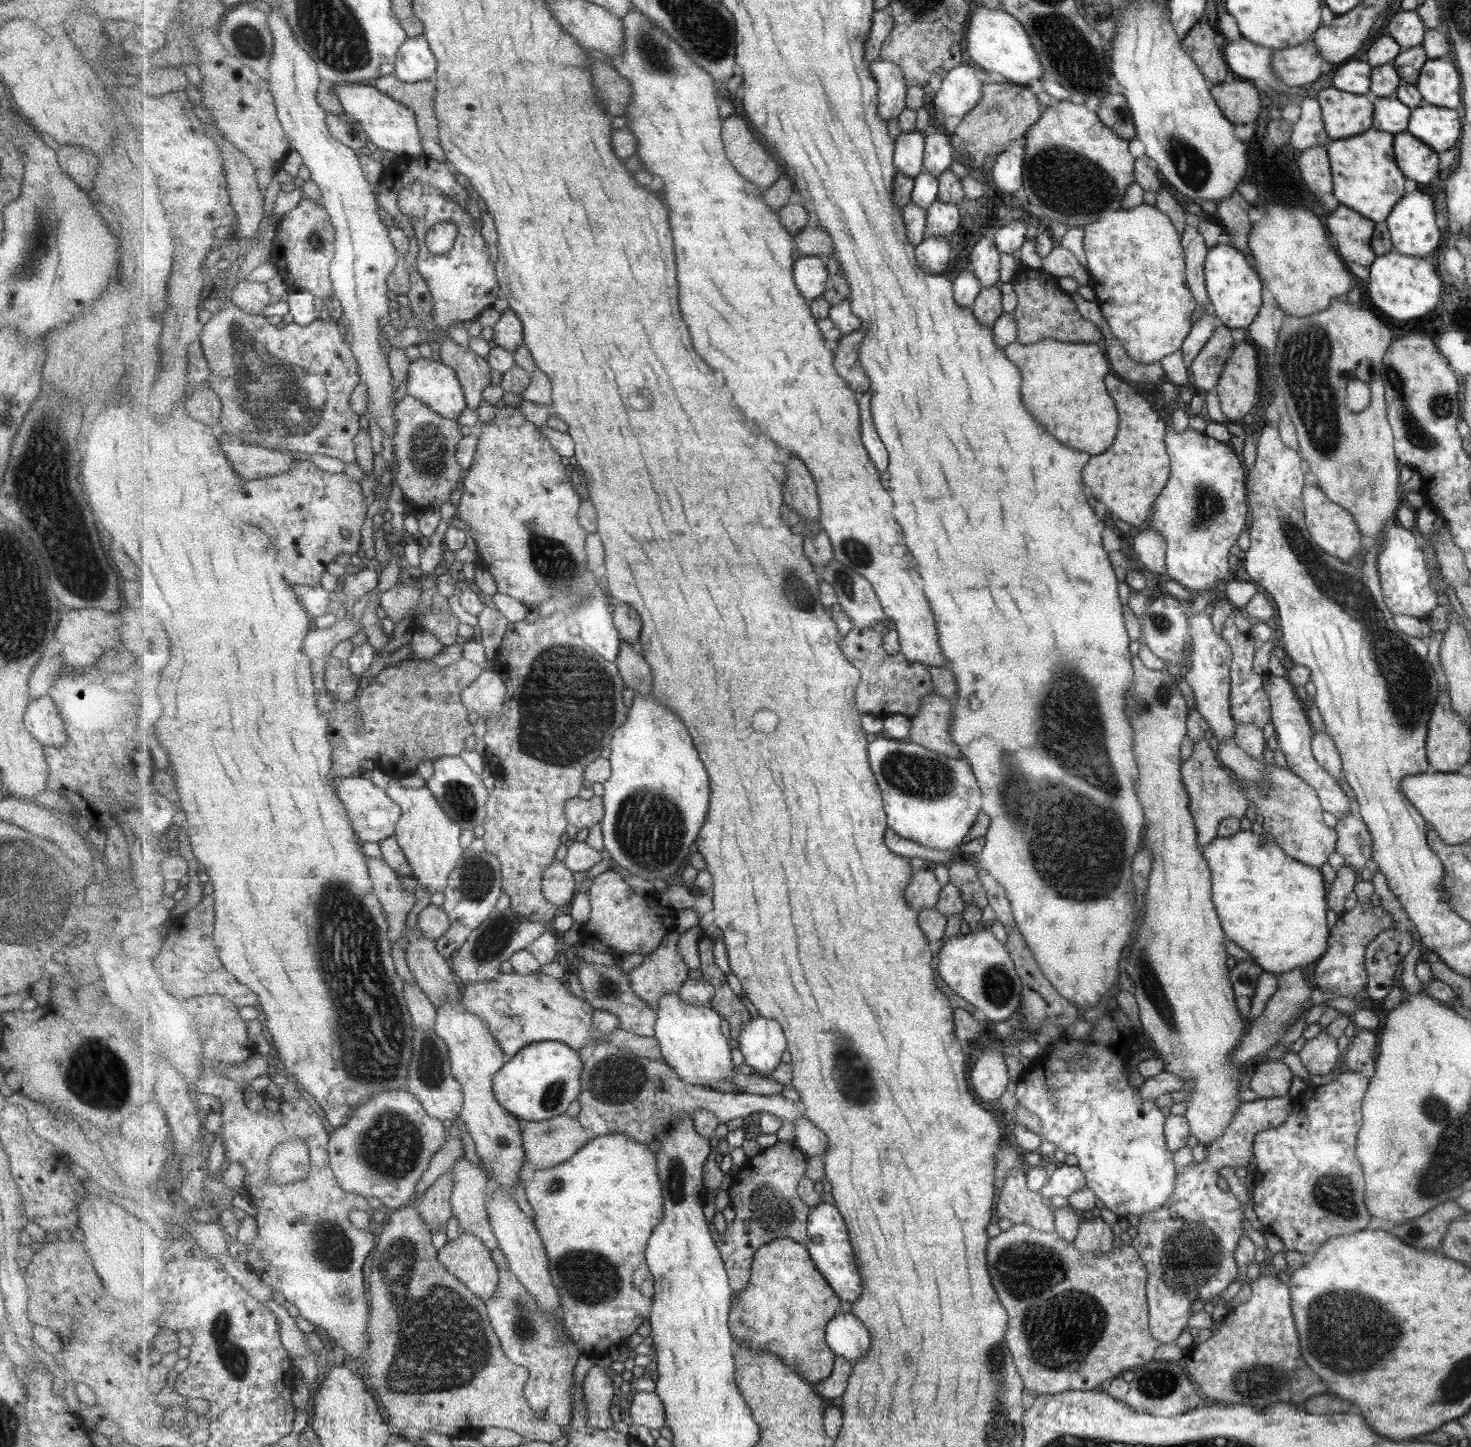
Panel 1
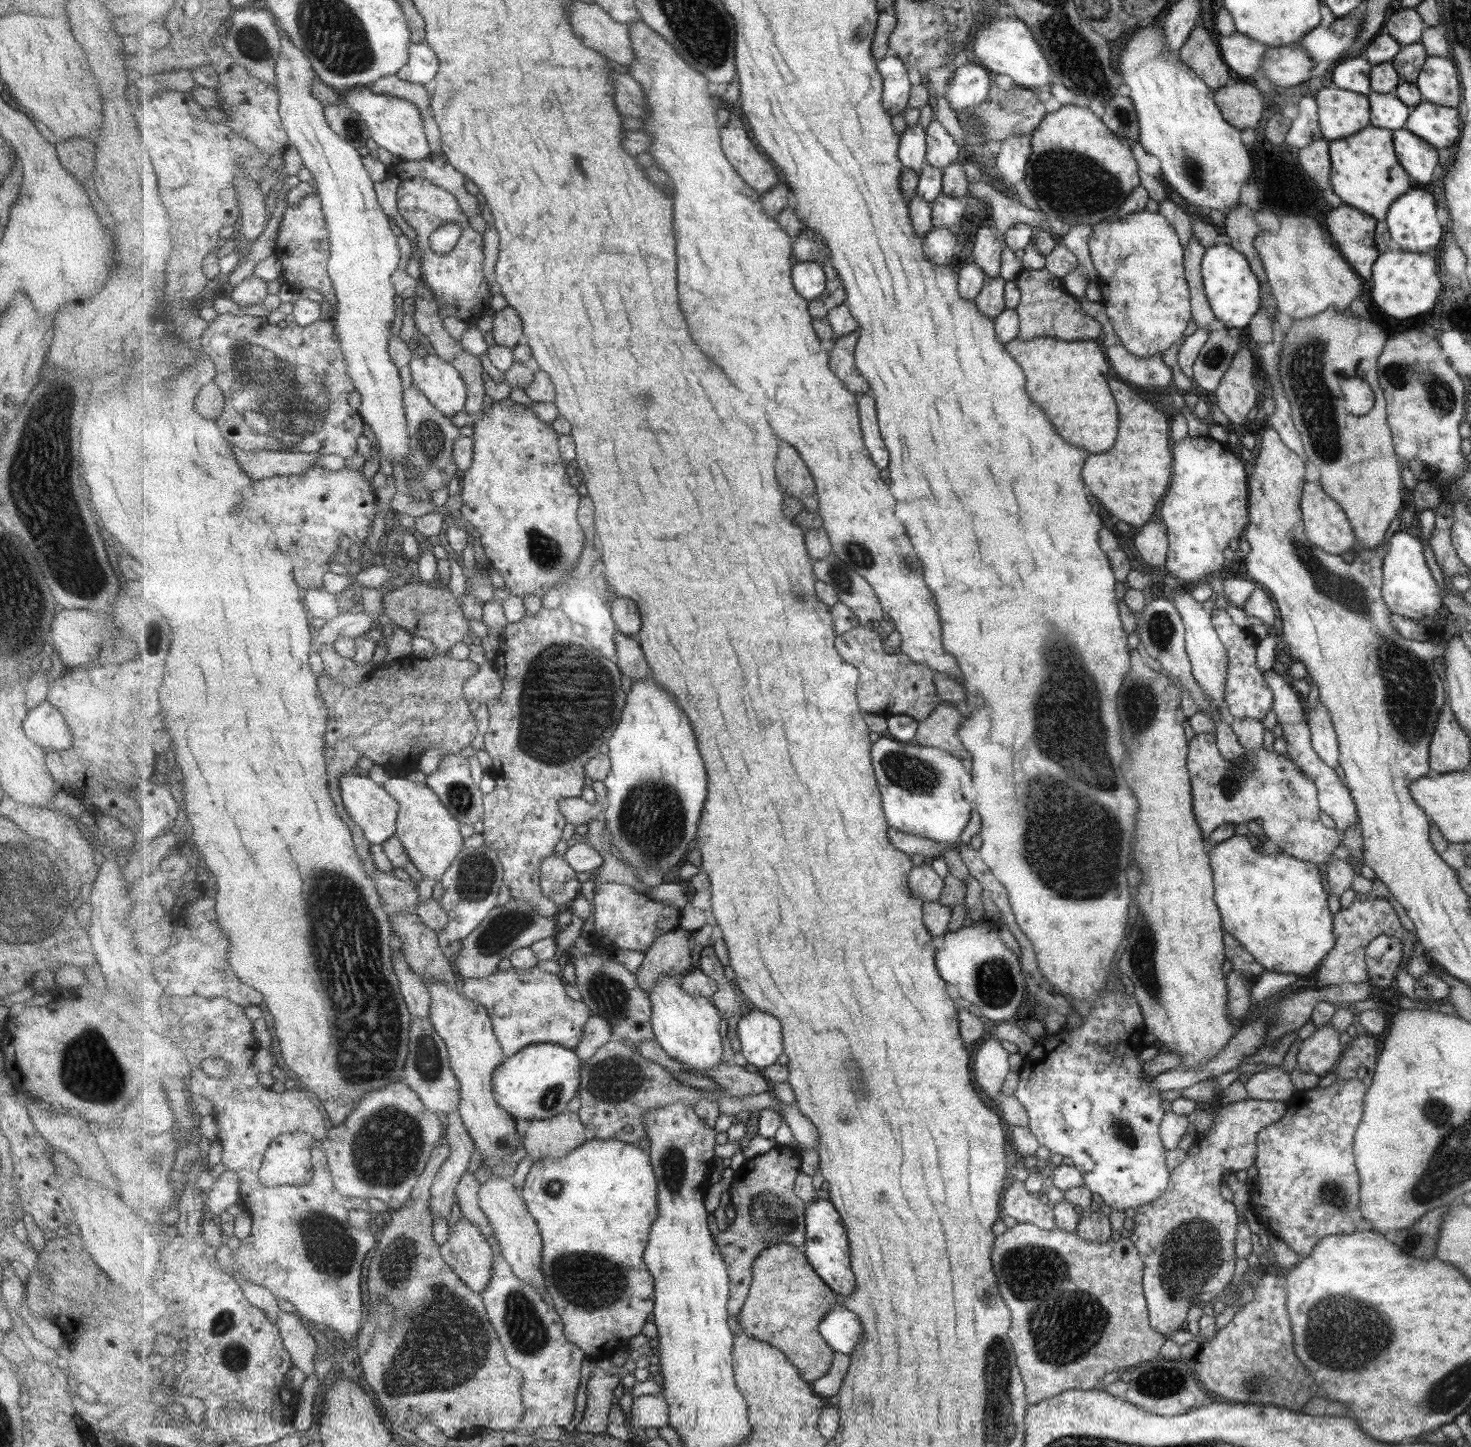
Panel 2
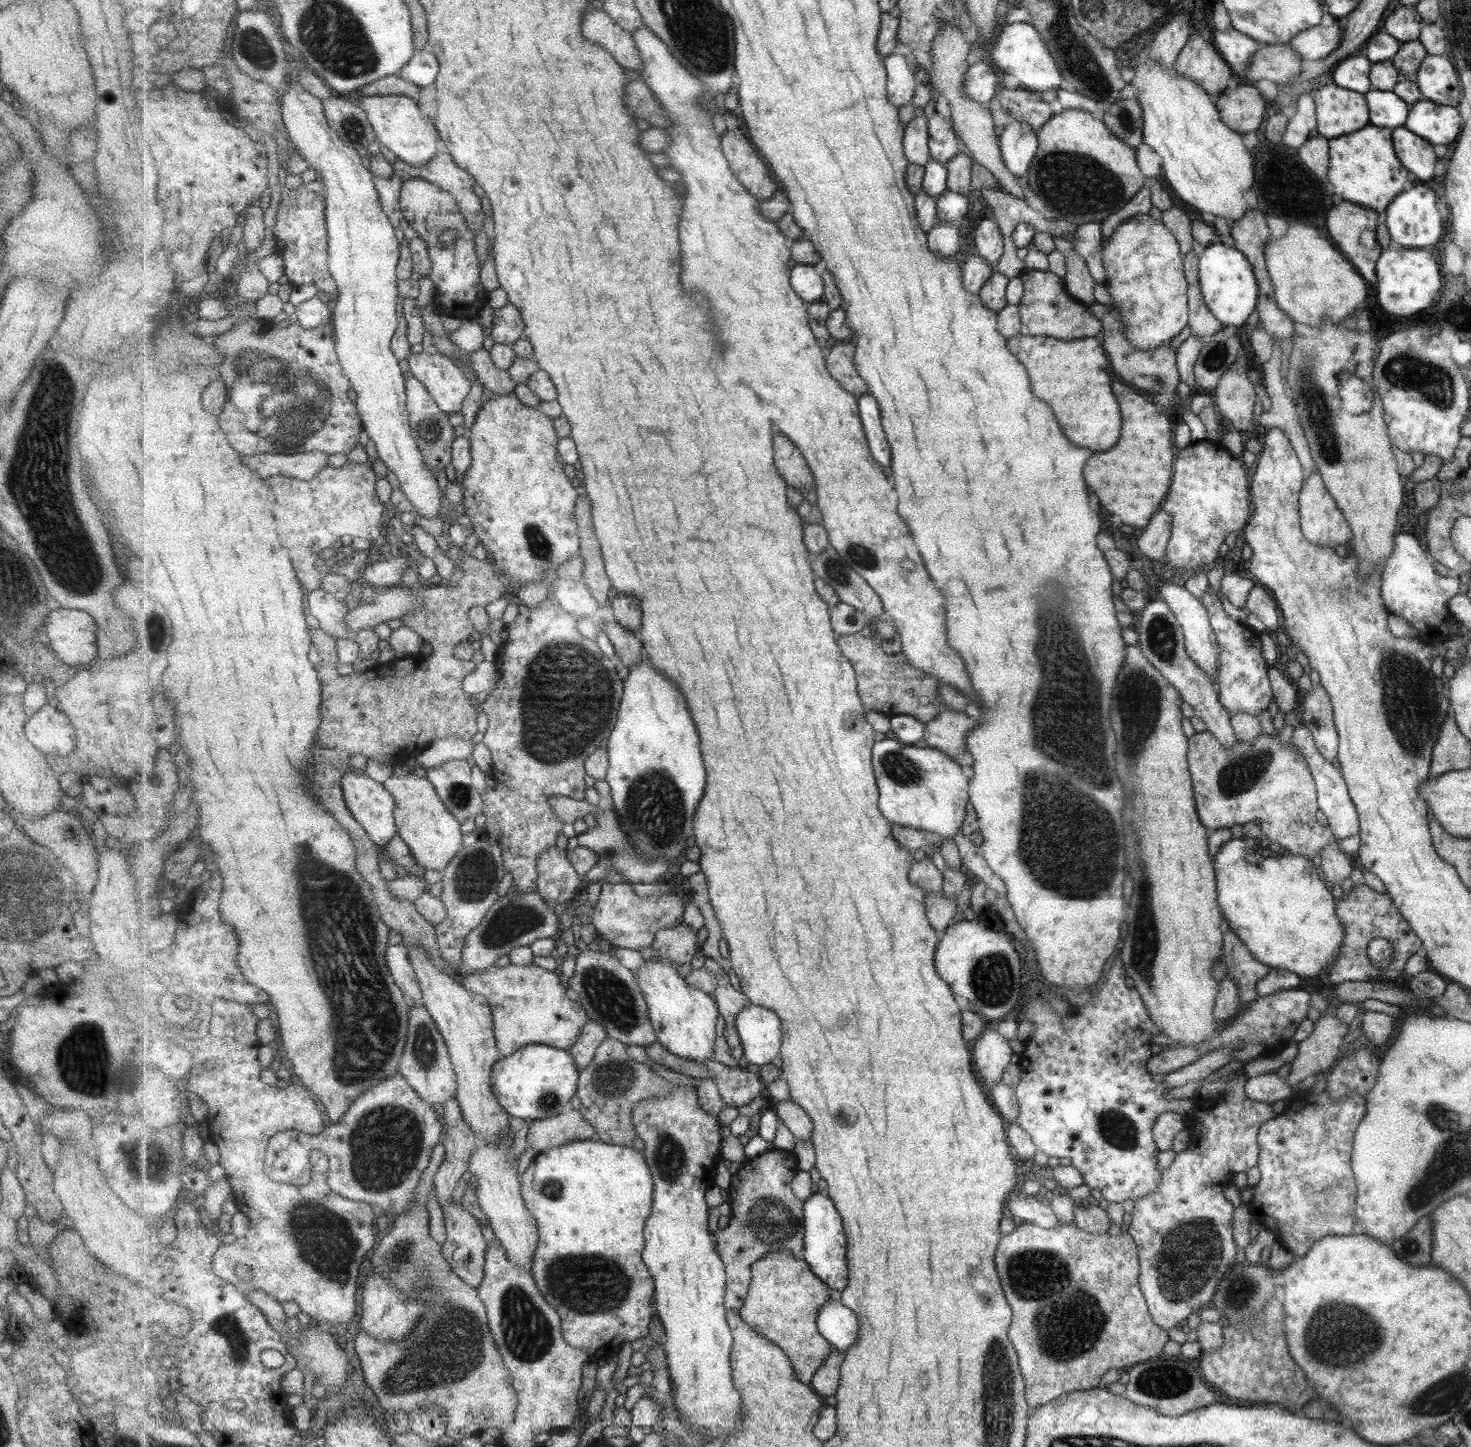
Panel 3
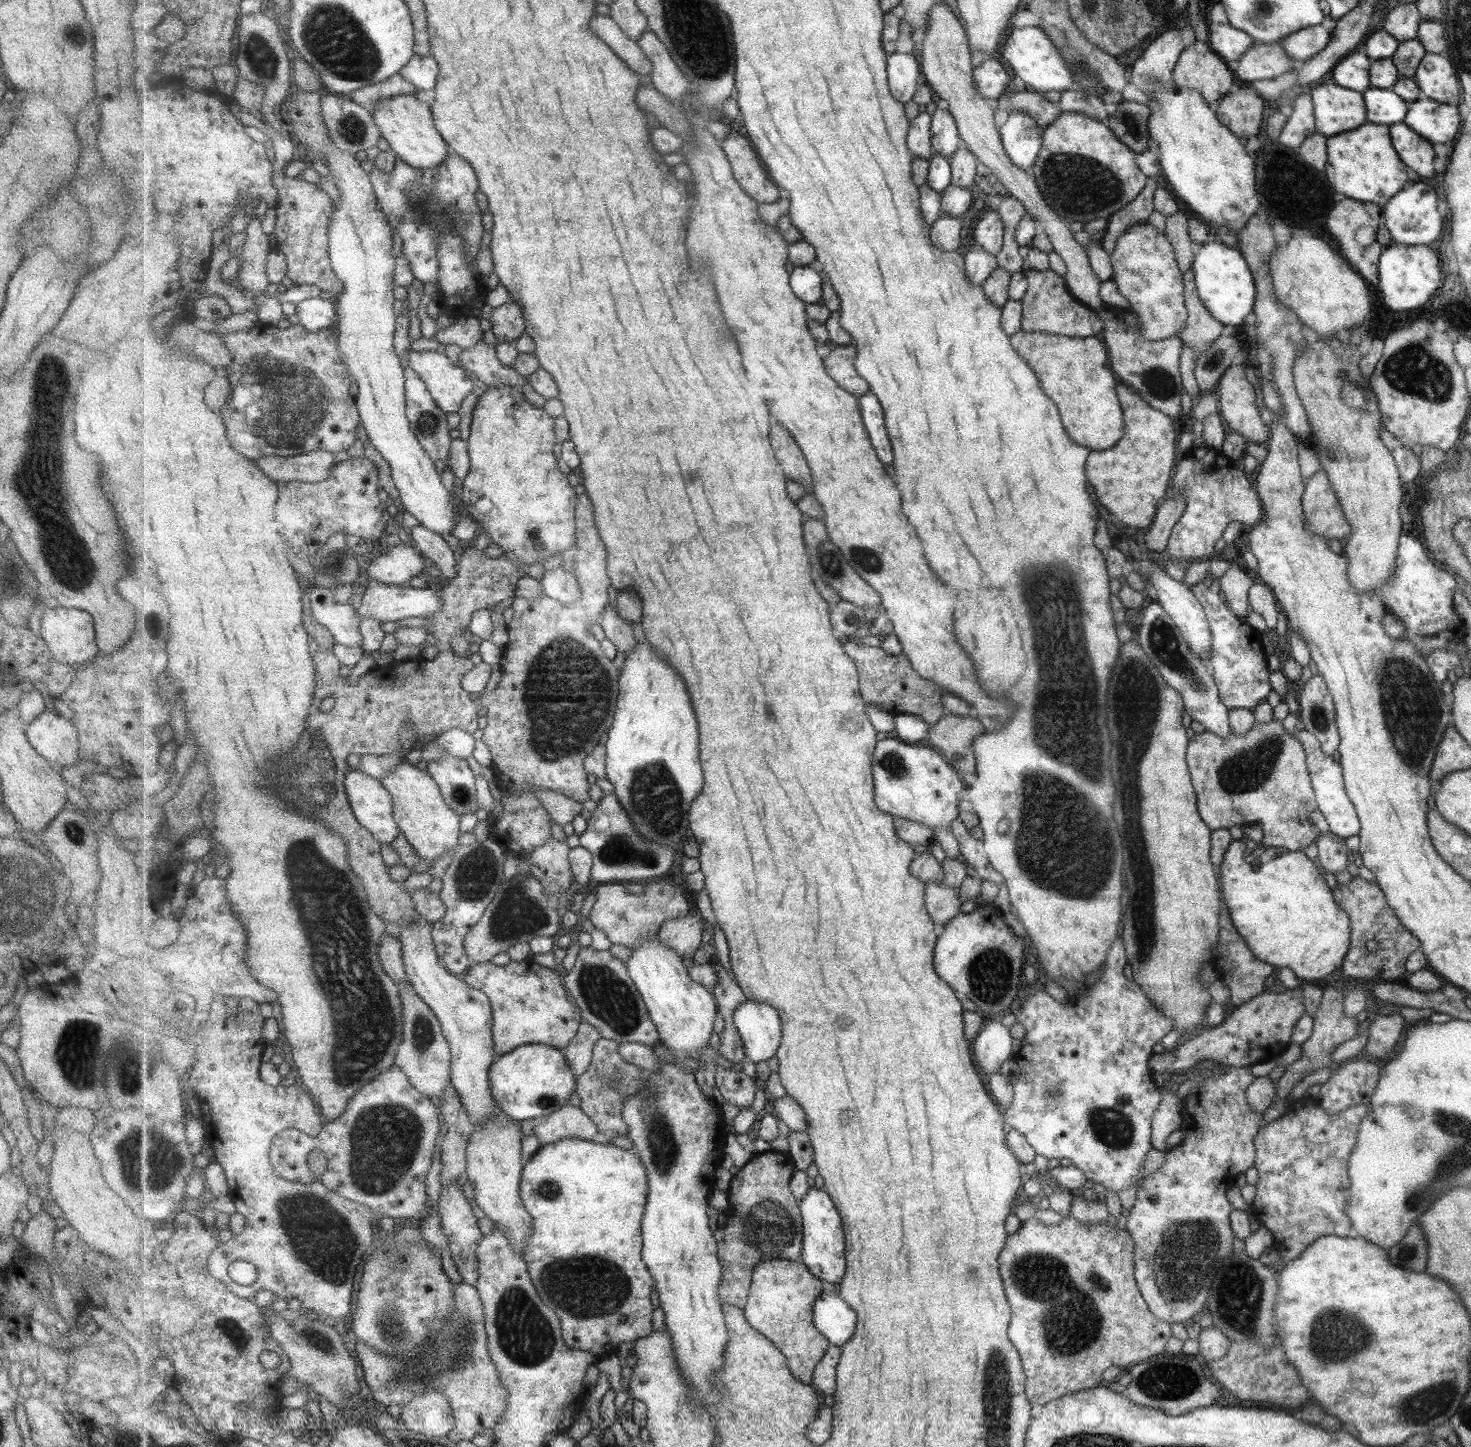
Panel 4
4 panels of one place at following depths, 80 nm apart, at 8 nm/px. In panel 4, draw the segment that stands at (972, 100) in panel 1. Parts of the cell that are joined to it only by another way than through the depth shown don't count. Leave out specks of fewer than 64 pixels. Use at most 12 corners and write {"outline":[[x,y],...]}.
{"outline":[[998,58],[973,68],[975,90],[984,100],[1011,88],[1011,73]]}

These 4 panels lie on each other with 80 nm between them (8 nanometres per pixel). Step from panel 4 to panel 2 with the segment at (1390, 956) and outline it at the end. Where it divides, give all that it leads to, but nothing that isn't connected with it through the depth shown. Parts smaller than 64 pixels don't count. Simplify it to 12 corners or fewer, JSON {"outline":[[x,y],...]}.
{"outline":[[1356,894],[1334,914],[1334,947],[1317,982],[1368,983],[1364,950],[1380,934],[1417,938],[1385,898]]}

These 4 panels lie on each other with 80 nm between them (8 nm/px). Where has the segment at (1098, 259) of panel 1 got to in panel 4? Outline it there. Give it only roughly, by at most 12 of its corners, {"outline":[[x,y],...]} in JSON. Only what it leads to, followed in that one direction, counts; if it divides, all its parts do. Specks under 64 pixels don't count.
{"outline":[[1126,228],[1110,280],[1155,342],[1182,332],[1185,284],[1164,233]]}

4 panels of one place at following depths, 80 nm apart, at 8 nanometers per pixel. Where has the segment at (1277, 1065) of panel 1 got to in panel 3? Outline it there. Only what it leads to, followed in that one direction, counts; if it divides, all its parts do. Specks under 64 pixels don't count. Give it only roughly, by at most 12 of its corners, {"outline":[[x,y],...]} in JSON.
{"outline":[[1275,1072],[1246,1077],[1251,1100],[1272,1104],[1296,1091]]}

